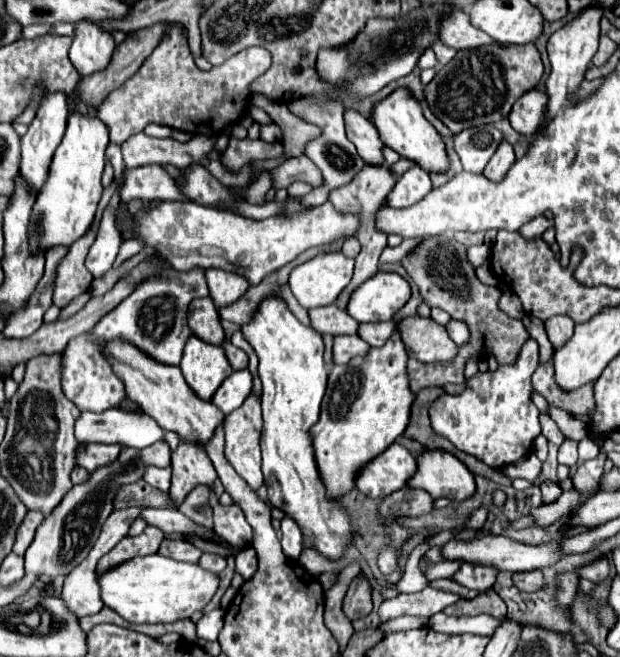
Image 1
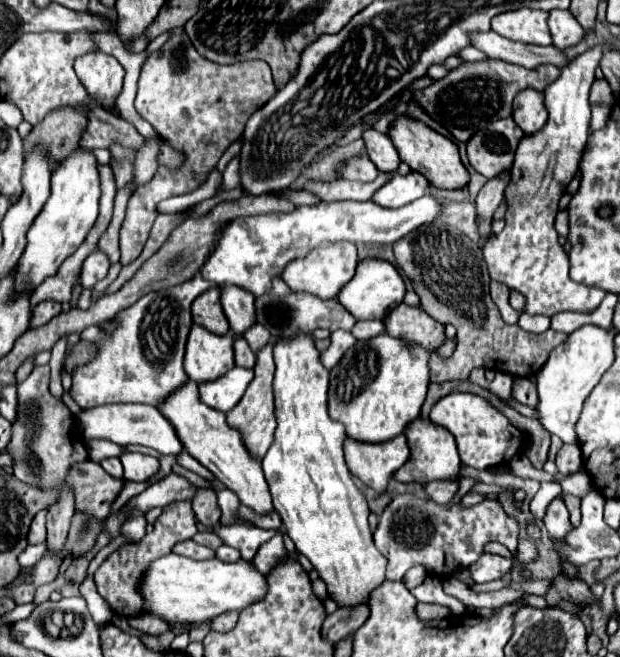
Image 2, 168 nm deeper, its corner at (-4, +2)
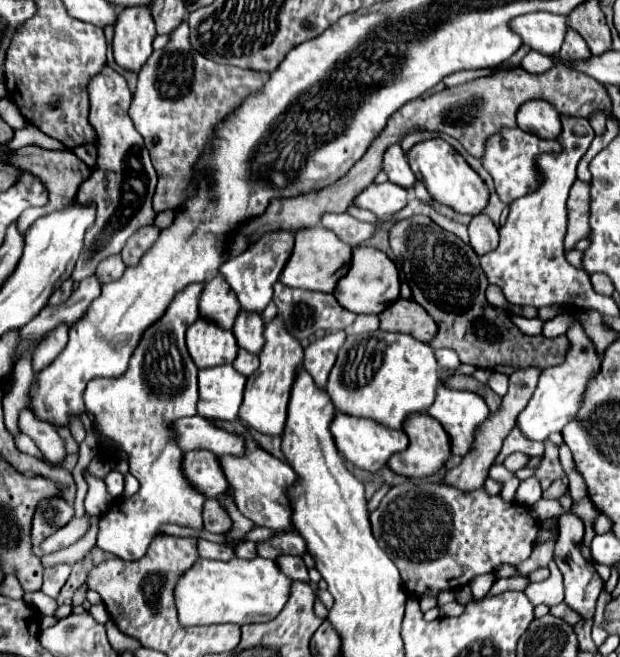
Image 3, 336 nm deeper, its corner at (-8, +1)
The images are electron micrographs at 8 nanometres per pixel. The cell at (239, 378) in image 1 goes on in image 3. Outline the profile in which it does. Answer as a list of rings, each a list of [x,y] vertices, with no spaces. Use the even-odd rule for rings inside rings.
[[[233,365],[201,369],[197,413],[215,421],[235,421],[243,401],[245,381],[247,377],[243,377],[243,373],[239,373]]]

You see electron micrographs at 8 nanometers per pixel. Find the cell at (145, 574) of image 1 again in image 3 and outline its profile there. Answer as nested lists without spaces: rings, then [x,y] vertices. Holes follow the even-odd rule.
[[[255,557],[249,561],[211,561],[199,559],[183,577],[179,577],[173,597],[179,611],[179,623],[191,625],[213,625],[213,623],[261,623],[275,619],[289,599],[291,579],[285,577],[275,561]]]

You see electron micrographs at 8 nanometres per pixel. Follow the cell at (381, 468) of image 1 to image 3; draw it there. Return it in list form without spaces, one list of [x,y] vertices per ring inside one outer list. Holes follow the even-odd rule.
[[[339,411],[335,413],[335,419],[331,423],[331,433],[335,437],[335,445],[337,445],[339,453],[347,461],[351,461],[355,467],[371,471],[371,473],[379,471],[383,465],[387,465],[391,455],[401,453],[401,451],[405,451],[409,447],[409,437],[405,435],[405,431],[393,431],[393,429],[377,425],[375,421],[343,415]]]

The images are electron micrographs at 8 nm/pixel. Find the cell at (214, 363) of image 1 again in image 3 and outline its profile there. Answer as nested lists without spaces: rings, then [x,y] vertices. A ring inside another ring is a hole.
[[[197,319],[187,329],[187,349],[197,369],[209,369],[233,363],[239,345],[231,331],[225,331],[207,319]]]

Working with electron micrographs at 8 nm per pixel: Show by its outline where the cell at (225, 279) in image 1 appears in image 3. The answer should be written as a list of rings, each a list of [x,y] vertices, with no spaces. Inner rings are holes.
[[[245,309],[239,311],[233,333],[237,337],[239,347],[247,349],[249,353],[259,353],[263,347],[263,321],[259,313],[245,313]]]

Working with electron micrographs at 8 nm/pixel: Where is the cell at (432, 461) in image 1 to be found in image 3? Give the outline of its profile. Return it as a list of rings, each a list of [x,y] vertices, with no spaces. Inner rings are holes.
[[[415,413],[405,419],[403,431],[409,437],[409,447],[403,453],[395,453],[387,463],[397,475],[411,477],[411,479],[423,479],[423,477],[437,473],[441,467],[445,467],[445,463],[451,457],[451,439],[447,437],[447,433],[443,433],[443,427],[439,425],[439,421],[435,421],[427,413],[423,413],[423,415]]]

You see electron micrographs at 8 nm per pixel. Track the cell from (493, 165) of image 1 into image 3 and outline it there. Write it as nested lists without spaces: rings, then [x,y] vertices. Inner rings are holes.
[[[479,213],[469,223],[469,237],[469,243],[477,251],[477,255],[485,255],[497,247],[499,229],[485,213]]]

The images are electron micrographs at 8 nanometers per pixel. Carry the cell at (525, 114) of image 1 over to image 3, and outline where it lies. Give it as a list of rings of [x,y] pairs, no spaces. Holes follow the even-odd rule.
[[[531,99],[523,103],[517,111],[517,125],[541,139],[555,139],[561,133],[557,109],[543,99]]]

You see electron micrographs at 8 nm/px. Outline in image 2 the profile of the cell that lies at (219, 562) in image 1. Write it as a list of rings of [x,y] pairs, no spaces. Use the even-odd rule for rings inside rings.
[[[223,544],[223,546],[217,550],[217,558],[223,560],[223,562],[237,562],[237,560],[241,558],[241,554],[239,554],[235,548]]]

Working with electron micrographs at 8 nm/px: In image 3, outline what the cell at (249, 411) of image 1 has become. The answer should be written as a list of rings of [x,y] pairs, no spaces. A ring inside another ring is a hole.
[[[275,317],[271,323],[265,325],[265,345],[259,351],[259,361],[261,361],[259,369],[247,379],[245,397],[237,419],[245,421],[249,427],[253,427],[263,435],[277,437],[283,433],[285,427],[287,401],[289,401],[289,391],[291,391],[295,371],[303,363],[303,347],[295,337],[291,337],[285,331],[283,321],[279,317]]]

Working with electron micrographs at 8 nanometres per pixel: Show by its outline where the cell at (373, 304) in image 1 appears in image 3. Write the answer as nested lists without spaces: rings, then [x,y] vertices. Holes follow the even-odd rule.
[[[353,247],[351,257],[351,269],[349,273],[337,283],[333,295],[337,297],[339,305],[345,307],[351,313],[363,313],[363,315],[379,315],[387,305],[393,305],[399,299],[399,271],[395,263],[379,249],[375,247]]]

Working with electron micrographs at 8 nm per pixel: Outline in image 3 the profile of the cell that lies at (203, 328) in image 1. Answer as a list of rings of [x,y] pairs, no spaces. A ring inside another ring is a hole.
[[[221,275],[207,281],[199,299],[199,313],[203,319],[215,321],[223,329],[231,329],[239,309],[241,305],[235,293],[231,293],[231,287]]]

